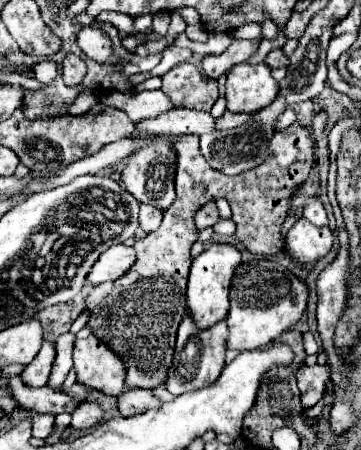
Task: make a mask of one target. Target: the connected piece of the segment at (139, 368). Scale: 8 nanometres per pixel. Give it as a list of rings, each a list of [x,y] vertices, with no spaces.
[[[294,123],[274,133],[270,139],[270,155],[262,165],[228,177],[208,165],[200,153],[196,135],[174,139],[178,153],[176,201],[164,211],[162,225],[156,231],[134,241],[136,263],[132,269],[116,281],[92,287],[86,297],[86,311],[90,311],[86,327],[124,361],[126,389],[156,389],[166,381],[174,357],[176,331],[186,315],[186,281],[192,263],[190,247],[198,239],[198,229],[192,221],[194,211],[200,209],[202,203],[226,197],[232,207],[232,221],[236,223],[235,234],[250,253],[274,255],[282,251],[284,241],[280,237],[280,227],[290,207],[288,199],[312,169],[312,145],[308,129]]]

